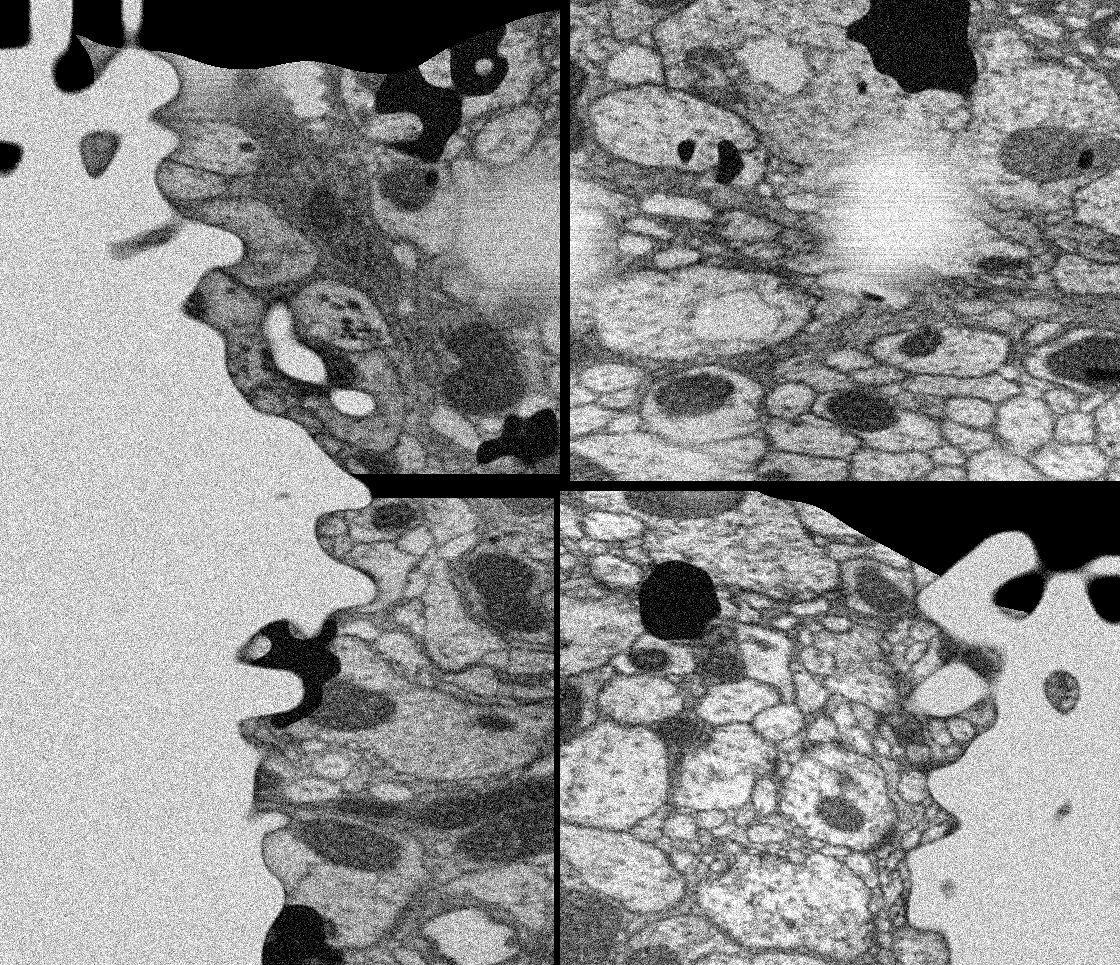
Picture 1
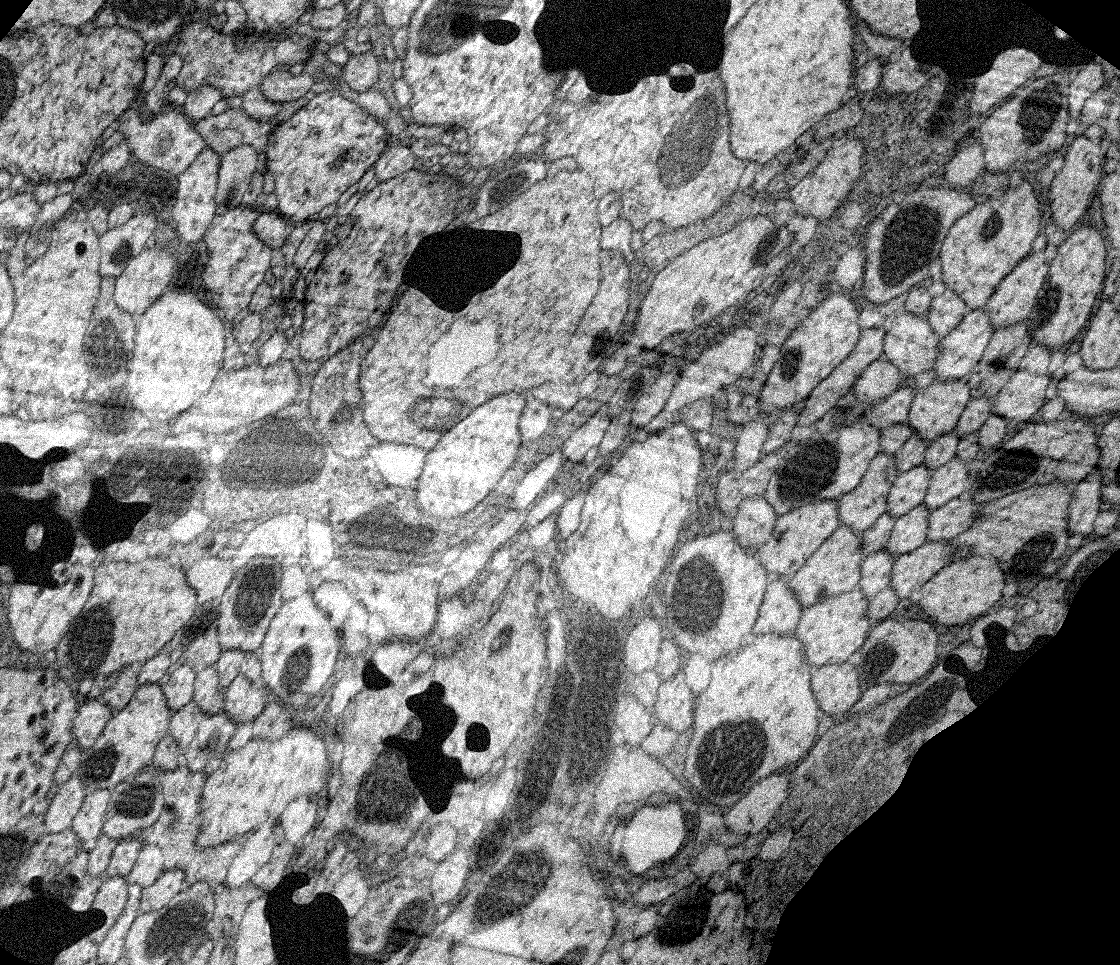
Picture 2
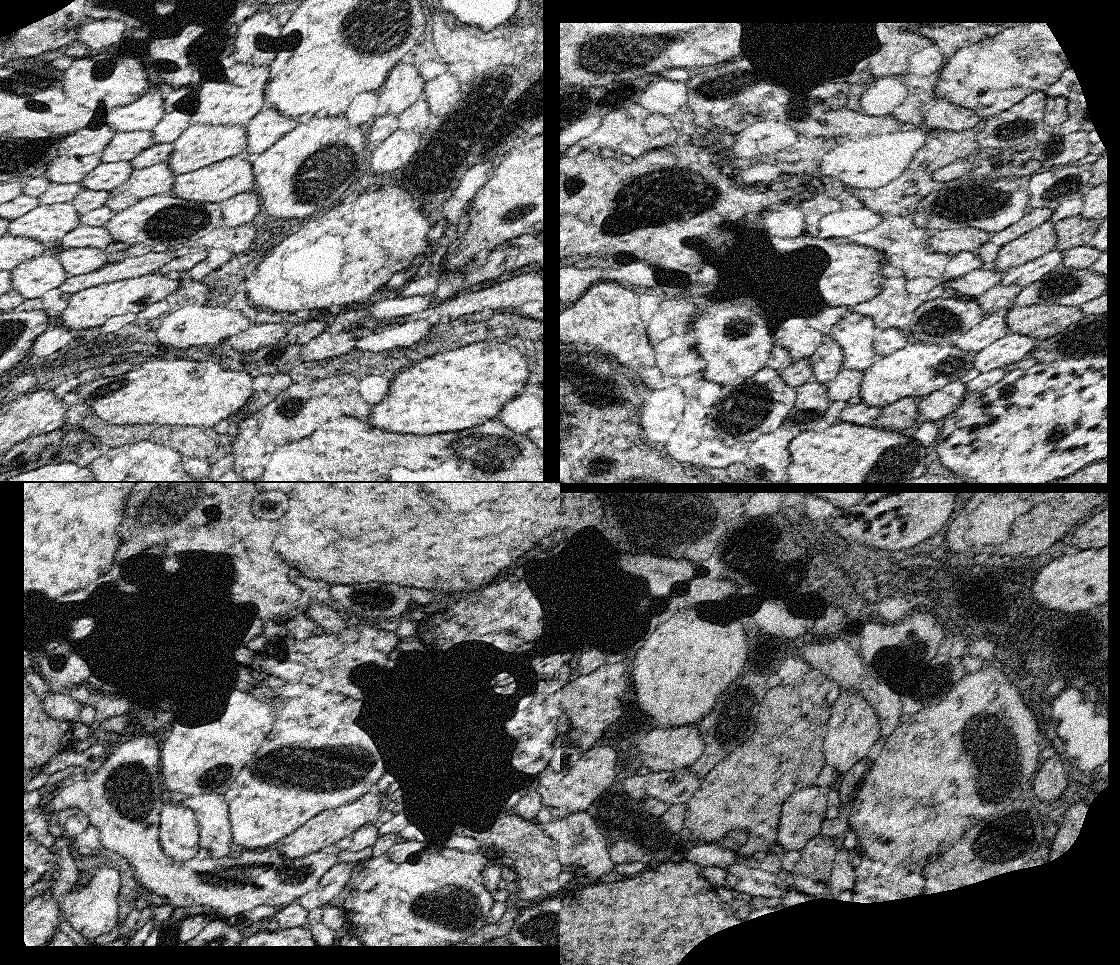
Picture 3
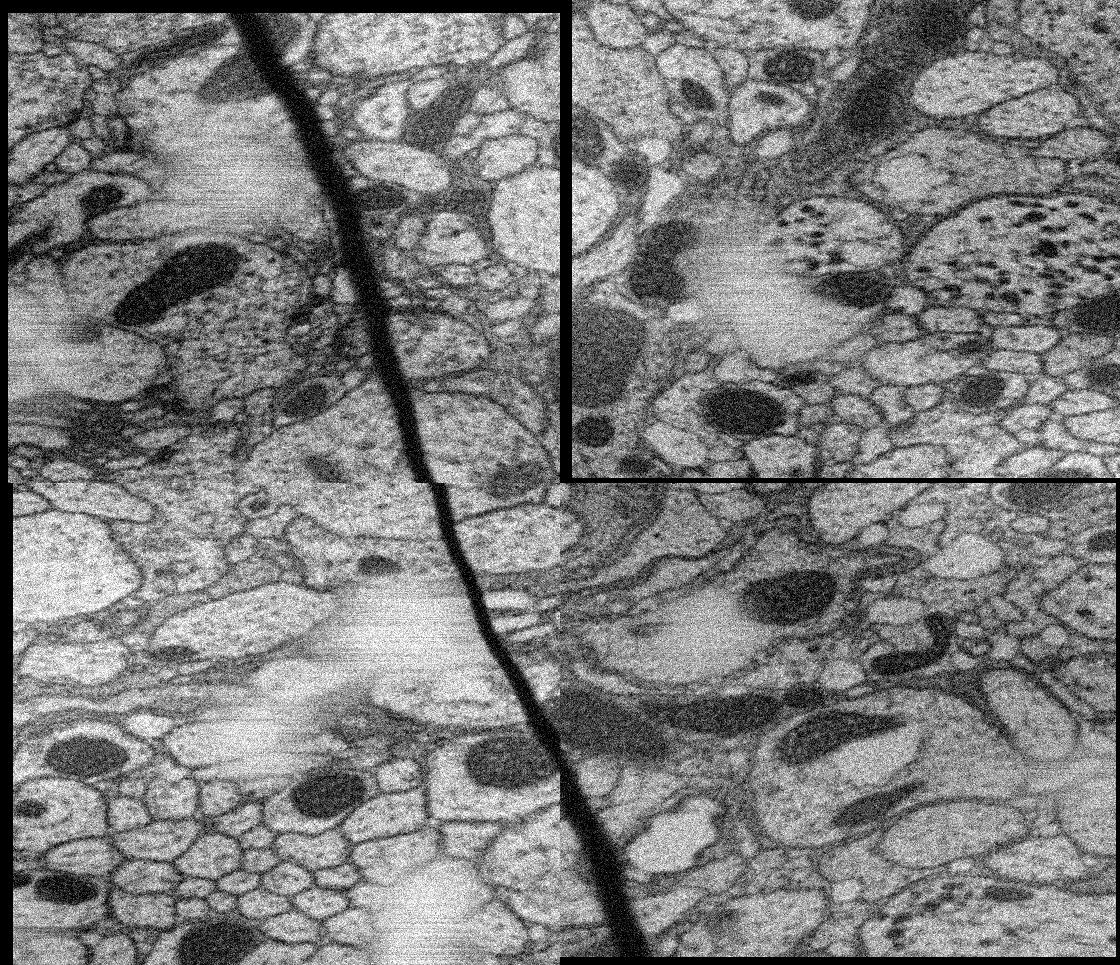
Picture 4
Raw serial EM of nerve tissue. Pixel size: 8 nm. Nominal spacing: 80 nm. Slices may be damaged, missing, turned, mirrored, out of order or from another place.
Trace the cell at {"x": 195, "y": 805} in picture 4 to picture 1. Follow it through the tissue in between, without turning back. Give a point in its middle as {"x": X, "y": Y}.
{"x": 1025, "y": 421}

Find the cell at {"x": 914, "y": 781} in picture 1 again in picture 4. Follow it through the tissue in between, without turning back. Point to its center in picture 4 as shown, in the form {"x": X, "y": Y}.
{"x": 301, "y": 217}

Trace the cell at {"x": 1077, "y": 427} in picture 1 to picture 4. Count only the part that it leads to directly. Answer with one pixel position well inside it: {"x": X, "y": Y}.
{"x": 125, "y": 814}

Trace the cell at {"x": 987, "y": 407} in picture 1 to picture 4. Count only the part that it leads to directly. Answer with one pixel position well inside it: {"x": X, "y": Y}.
{"x": 217, "y": 798}

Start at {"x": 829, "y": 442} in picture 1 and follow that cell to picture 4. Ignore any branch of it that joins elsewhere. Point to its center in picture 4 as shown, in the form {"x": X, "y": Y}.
{"x": 388, "y": 814}

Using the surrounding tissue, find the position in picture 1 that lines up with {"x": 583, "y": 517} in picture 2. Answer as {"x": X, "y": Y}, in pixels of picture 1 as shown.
{"x": 680, "y": 271}

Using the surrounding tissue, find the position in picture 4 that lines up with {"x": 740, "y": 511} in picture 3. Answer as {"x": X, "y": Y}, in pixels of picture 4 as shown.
{"x": 665, "y": 323}

